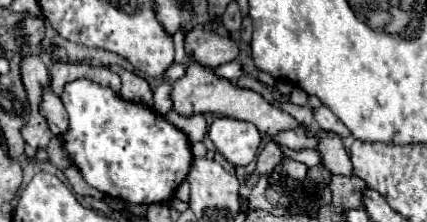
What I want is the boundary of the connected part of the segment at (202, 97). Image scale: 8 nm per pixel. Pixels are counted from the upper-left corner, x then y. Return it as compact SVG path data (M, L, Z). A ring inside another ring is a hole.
M189 63L185 77L173 81L171 101L173 101L173 109L183 117L191 117L191 115L197 115L197 113L219 113L219 115L225 115L225 117L249 121L263 135L275 135L283 129L299 127L299 123L291 115L277 109L275 105L269 105L259 93L249 91L249 89L237 89L227 79L217 77L213 73L213 69L201 67L199 63Z

